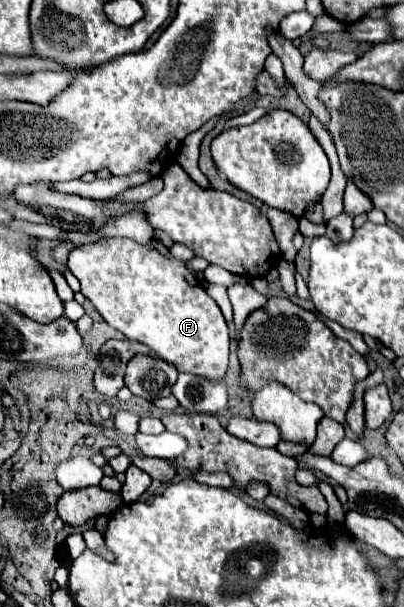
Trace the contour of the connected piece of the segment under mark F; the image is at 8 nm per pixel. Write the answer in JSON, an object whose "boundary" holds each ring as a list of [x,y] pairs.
{"boundary":[[[104,238],[94,244],[84,244],[74,248],[68,256],[70,272],[80,280],[82,294],[94,304],[100,316],[126,338],[146,344],[158,358],[174,364],[180,372],[198,374],[210,380],[224,376],[228,368],[228,324],[218,308],[218,304],[206,294],[196,276],[188,266],[176,260],[170,250],[162,248],[158,242],[138,244],[130,238]]]}

